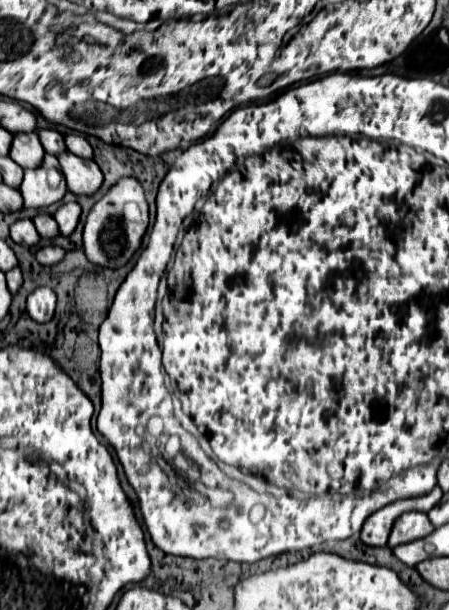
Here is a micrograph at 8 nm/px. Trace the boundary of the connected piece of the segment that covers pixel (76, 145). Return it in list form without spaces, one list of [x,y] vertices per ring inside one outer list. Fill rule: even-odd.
[[[69,134],[69,136],[65,136],[65,144],[67,144],[69,152],[73,152],[73,154],[77,154],[81,158],[91,158],[93,156],[91,144],[81,134]]]

